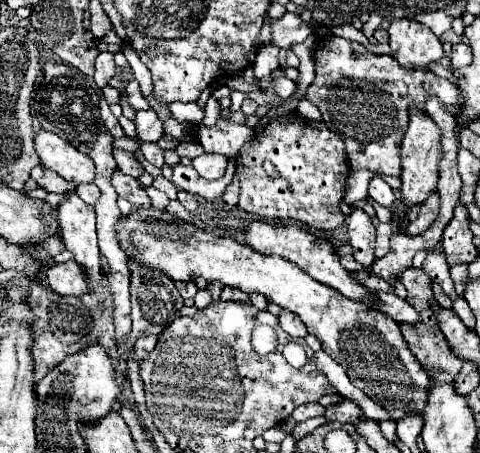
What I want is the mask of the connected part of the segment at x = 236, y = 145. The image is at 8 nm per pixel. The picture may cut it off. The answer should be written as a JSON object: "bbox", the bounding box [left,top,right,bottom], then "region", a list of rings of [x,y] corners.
{"bbox":[193,90,267,158],"region":[[[235,90],[235,94],[231,94],[231,108],[221,110],[219,118],[213,126],[205,126],[205,124],[197,124],[193,130],[195,142],[201,144],[205,148],[205,152],[215,152],[215,154],[225,154],[229,158],[237,156],[237,152],[241,150],[241,146],[245,142],[249,142],[253,138],[253,128],[249,126],[241,126],[229,120],[231,114],[241,110],[241,102],[245,100],[245,96],[255,98],[259,104],[267,104],[267,96],[261,92],[253,92],[253,94],[241,94]]]}

